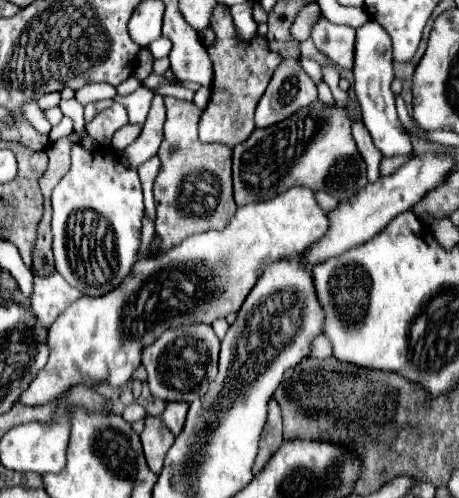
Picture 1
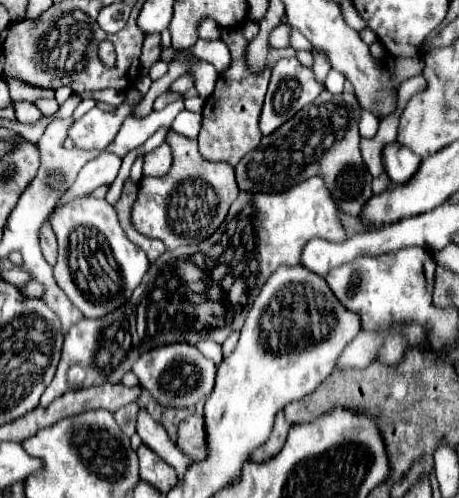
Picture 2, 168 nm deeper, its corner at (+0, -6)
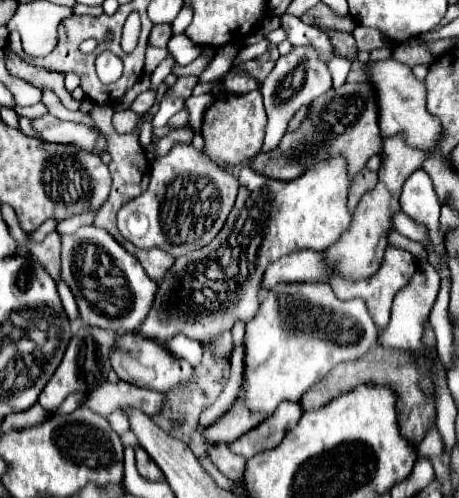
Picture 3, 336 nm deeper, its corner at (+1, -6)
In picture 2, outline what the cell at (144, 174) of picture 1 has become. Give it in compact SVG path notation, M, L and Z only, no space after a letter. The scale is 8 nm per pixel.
M164 142L160 148L144 154L144 176L164 176L170 170L172 154Z

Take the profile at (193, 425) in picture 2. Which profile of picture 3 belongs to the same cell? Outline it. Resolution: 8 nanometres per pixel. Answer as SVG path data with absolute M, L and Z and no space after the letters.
M211 446L209 448L209 460L233 482L243 482L245 480L245 458L233 454L229 446Z

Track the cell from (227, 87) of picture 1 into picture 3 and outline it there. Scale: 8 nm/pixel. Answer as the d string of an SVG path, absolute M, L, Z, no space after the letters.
M253 90L243 96L235 94L221 94L215 104L205 112L203 118L203 140L205 140L205 154L223 166L239 166L261 152L263 138L265 138L267 114L263 106L263 96L259 90Z

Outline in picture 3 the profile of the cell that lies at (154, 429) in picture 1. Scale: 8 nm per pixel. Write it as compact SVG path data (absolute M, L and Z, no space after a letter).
M141 446L135 448L135 460L137 460L137 470L139 470L139 474L141 474L145 480L157 482L157 480L163 478L159 466L145 454L145 450L141 450Z

